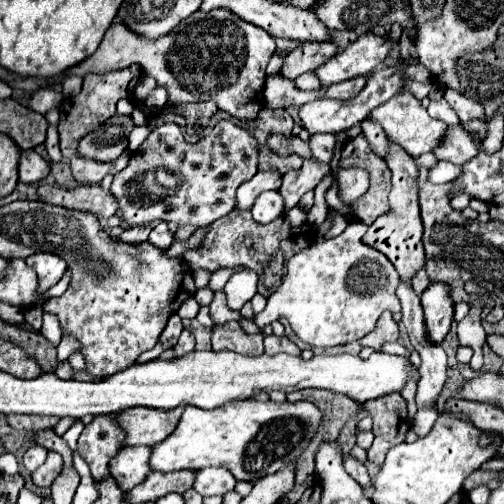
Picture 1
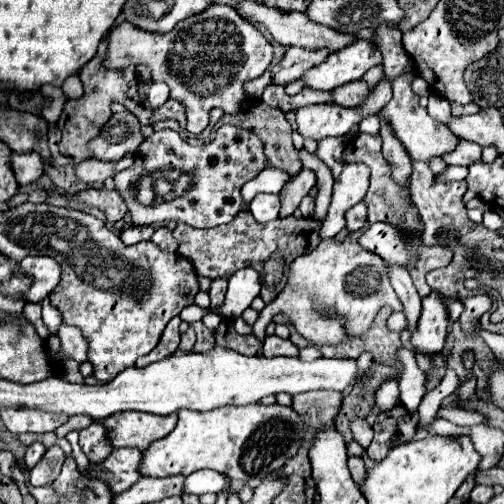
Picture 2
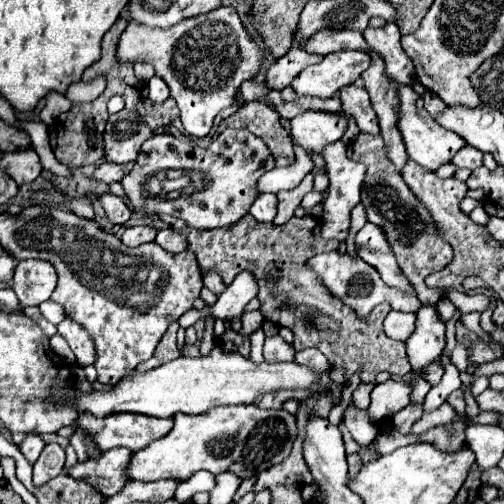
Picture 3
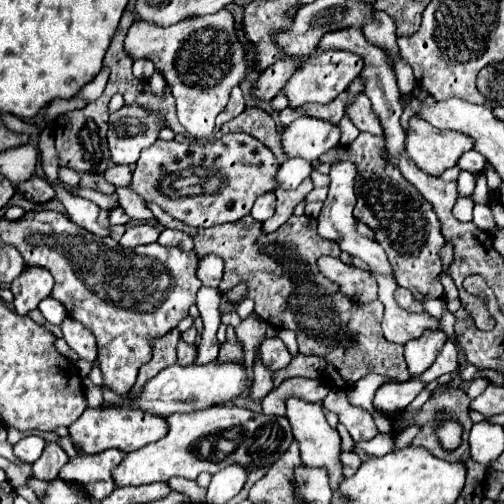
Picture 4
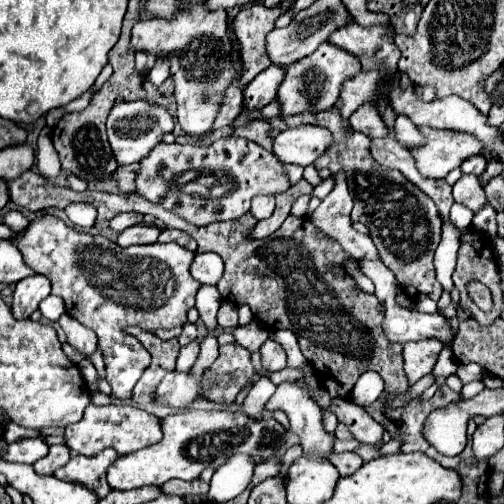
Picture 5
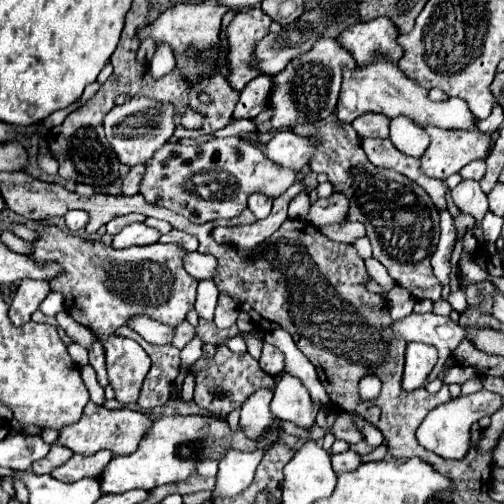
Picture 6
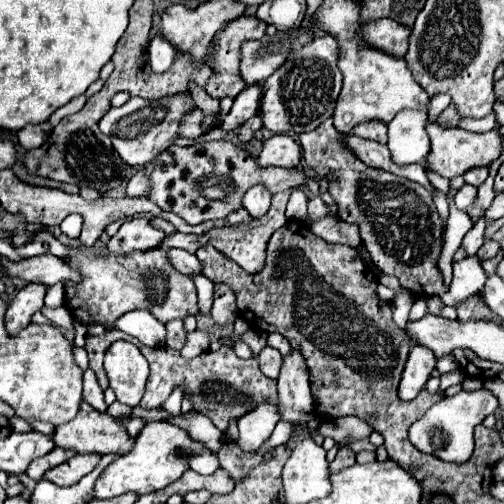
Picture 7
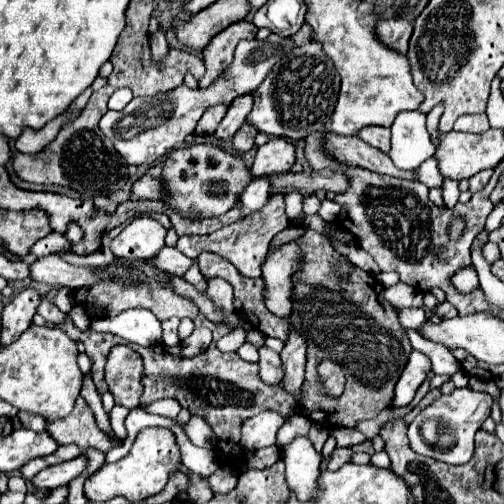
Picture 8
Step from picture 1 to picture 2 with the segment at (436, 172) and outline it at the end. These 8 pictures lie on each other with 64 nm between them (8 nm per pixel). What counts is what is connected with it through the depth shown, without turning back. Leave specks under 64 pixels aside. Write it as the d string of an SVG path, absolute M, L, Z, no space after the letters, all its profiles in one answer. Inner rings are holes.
M446 166L446 170L442 174L436 176L436 180L464 180L464 176L468 174L466 166Z

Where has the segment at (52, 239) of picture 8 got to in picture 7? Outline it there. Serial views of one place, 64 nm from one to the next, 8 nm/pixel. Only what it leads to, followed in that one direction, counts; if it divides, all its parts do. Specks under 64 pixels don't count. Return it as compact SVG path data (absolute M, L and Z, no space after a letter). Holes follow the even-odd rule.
M9 236L5 237L3 240L11 244L23 258L39 256L47 253L49 250L49 245L47 243L30 242L26 245L17 247L12 243L11 238Z

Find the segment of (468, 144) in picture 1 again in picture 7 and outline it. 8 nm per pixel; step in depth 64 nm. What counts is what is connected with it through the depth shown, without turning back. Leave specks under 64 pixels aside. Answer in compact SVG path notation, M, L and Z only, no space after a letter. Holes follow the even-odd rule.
M480 166L480 168L470 168L466 174L464 174L464 180L466 184L472 184L472 186L480 186L488 176L488 168L486 166Z

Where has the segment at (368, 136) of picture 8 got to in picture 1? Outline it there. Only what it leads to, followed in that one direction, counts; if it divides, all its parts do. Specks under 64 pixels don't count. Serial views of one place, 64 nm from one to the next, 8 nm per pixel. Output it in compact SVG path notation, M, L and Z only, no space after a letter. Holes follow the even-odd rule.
M356 76L352 80L344 80L344 82L328 86L326 88L326 96L348 100L348 98L356 96L356 92L360 92L360 88L364 88L364 84L366 84L366 76ZM362 122L362 132L364 132L370 148L372 148L378 156L384 156L384 154L388 152L388 148L390 148L388 142L390 142L390 140L386 138L384 130L382 130L378 124L374 124L374 122Z

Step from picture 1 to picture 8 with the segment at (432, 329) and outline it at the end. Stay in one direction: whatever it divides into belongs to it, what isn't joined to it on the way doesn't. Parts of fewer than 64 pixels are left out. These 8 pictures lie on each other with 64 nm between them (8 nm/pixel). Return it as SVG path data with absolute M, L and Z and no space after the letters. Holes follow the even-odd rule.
M412 350L408 364L406 364L398 384L396 384L392 406L396 406L396 408L408 406L414 400L416 390L428 378L428 372L430 372L430 358L418 350Z

